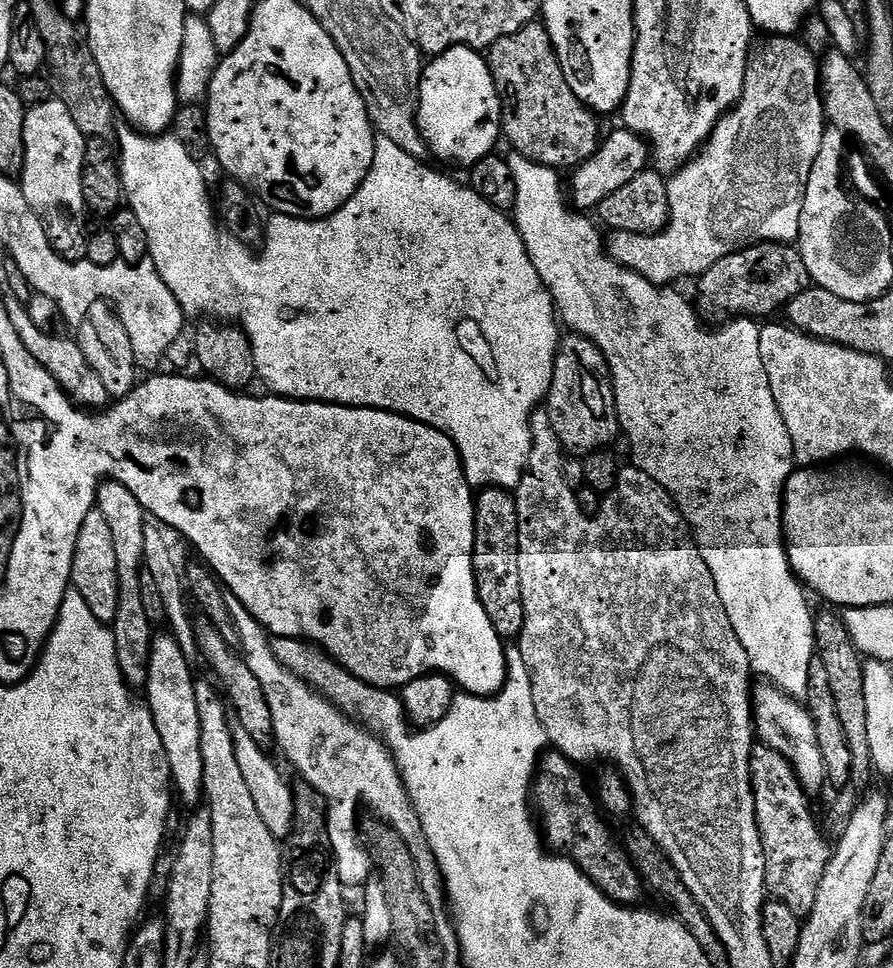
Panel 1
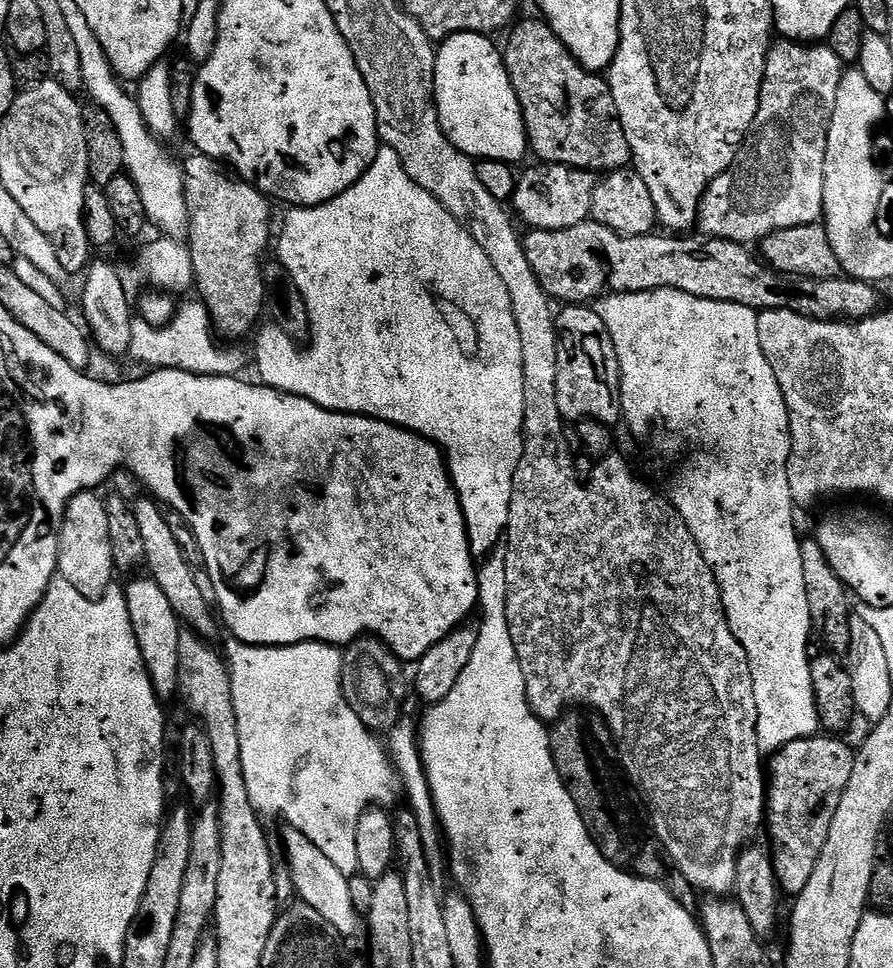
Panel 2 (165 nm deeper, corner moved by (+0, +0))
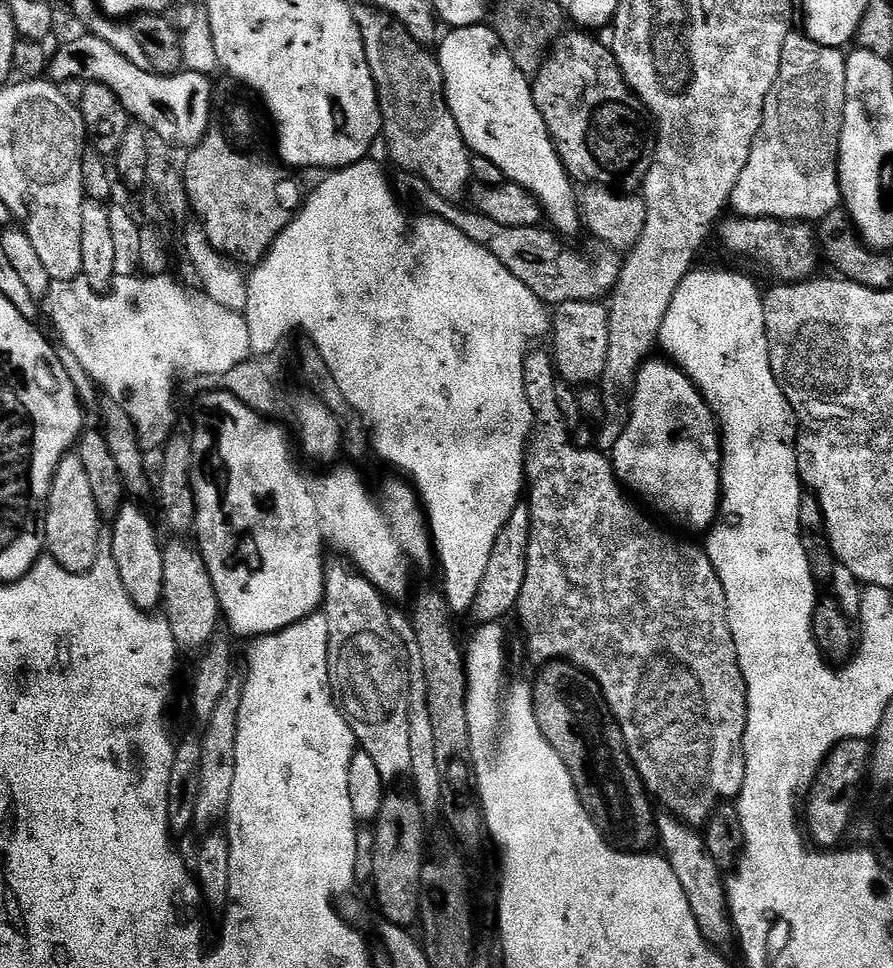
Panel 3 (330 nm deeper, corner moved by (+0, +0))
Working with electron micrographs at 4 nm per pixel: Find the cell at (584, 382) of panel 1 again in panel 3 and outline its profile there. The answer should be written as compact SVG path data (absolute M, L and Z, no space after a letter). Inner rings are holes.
M579 300L557 305L552 318L553 360L557 375L575 386L588 386L599 381L605 372L609 350L609 311L599 301Z

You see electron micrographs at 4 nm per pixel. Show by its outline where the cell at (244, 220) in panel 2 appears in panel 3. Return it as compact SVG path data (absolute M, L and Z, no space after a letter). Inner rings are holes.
M224 120L226 124L208 121L206 134L199 144L191 149L188 161L182 164L185 190L188 203L195 219L200 221L214 250L227 256L232 261L259 262L267 254L275 240L291 221L294 213L301 207L302 192L300 184L287 167L273 162L274 154L264 154L252 158L248 152L248 138L244 126L240 128L236 120Z

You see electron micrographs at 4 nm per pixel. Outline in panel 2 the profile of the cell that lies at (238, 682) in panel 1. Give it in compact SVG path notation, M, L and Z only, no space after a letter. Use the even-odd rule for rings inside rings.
M140 498L131 505L133 513L137 516L139 533L142 534L143 549L145 550L143 567L146 569L147 575L156 580L158 586L162 586L162 594L166 594L170 606L174 606L174 614L178 614L180 621L197 636L212 642L216 636L217 613L210 601L202 598L202 590L194 578L194 570L190 570L190 562L186 558L186 554L182 550L182 546L178 546L178 542L174 538L174 530L170 530L170 522L165 509L155 499L147 499Z

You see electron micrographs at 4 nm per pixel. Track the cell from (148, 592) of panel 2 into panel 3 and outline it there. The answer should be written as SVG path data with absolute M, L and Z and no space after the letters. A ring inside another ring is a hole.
M125 503L119 511L116 525L112 528L115 571L120 573L122 586L126 586L130 598L137 606L145 610L159 609L164 599L164 549L162 539L156 533L156 524L136 504Z

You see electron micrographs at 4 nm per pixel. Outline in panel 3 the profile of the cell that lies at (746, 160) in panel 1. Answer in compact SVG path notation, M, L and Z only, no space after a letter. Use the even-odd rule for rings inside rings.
M793 30L782 46L782 66L774 86L764 103L762 126L750 150L746 170L738 174L730 208L735 215L746 218L774 218L819 222L834 209L841 207L838 154L842 134L842 114L846 102L845 53L839 48L827 48L806 34Z

